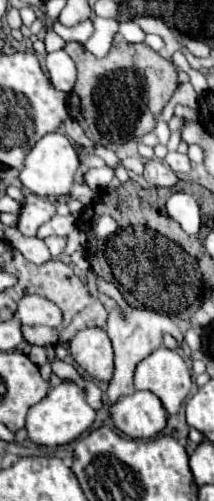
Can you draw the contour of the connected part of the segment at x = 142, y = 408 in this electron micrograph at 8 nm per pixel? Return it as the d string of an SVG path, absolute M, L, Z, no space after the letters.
M133 392L109 404L113 424L129 438L153 438L167 422L167 414L153 392Z

